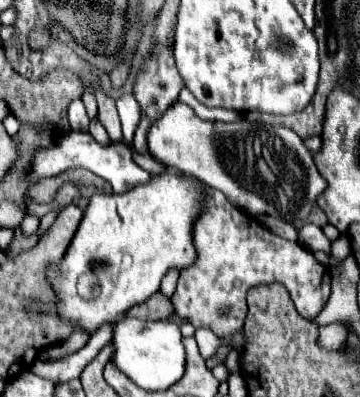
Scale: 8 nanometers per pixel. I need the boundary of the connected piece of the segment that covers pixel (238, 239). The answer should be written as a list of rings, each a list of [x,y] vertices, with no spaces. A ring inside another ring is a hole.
[[[209,188],[211,200],[207,212],[197,220],[193,228],[195,246],[199,258],[195,266],[182,270],[177,290],[171,296],[173,314],[191,322],[195,328],[209,328],[219,338],[231,338],[243,330],[247,316],[247,290],[267,282],[281,282],[297,308],[305,318],[315,316],[323,310],[331,294],[329,268],[319,264],[307,248],[297,242],[289,242],[269,232],[253,216],[233,208],[225,196]],[[259,224],[259,230],[257,230]]]

